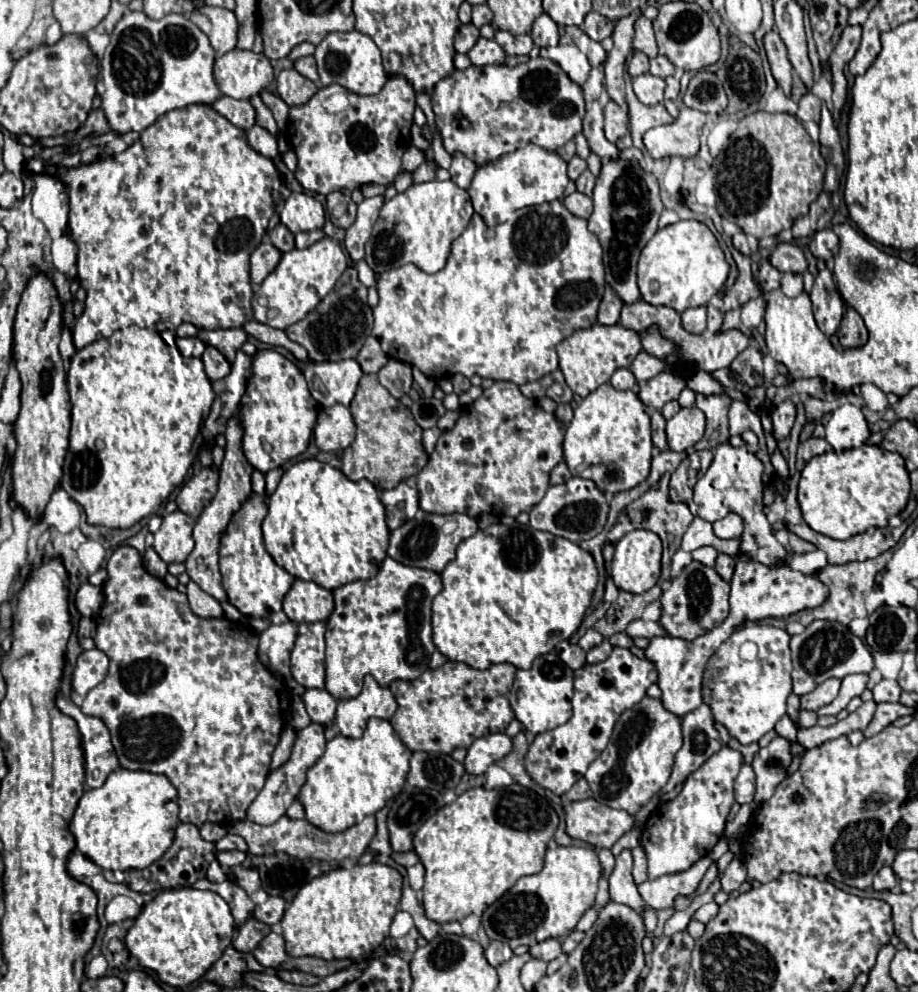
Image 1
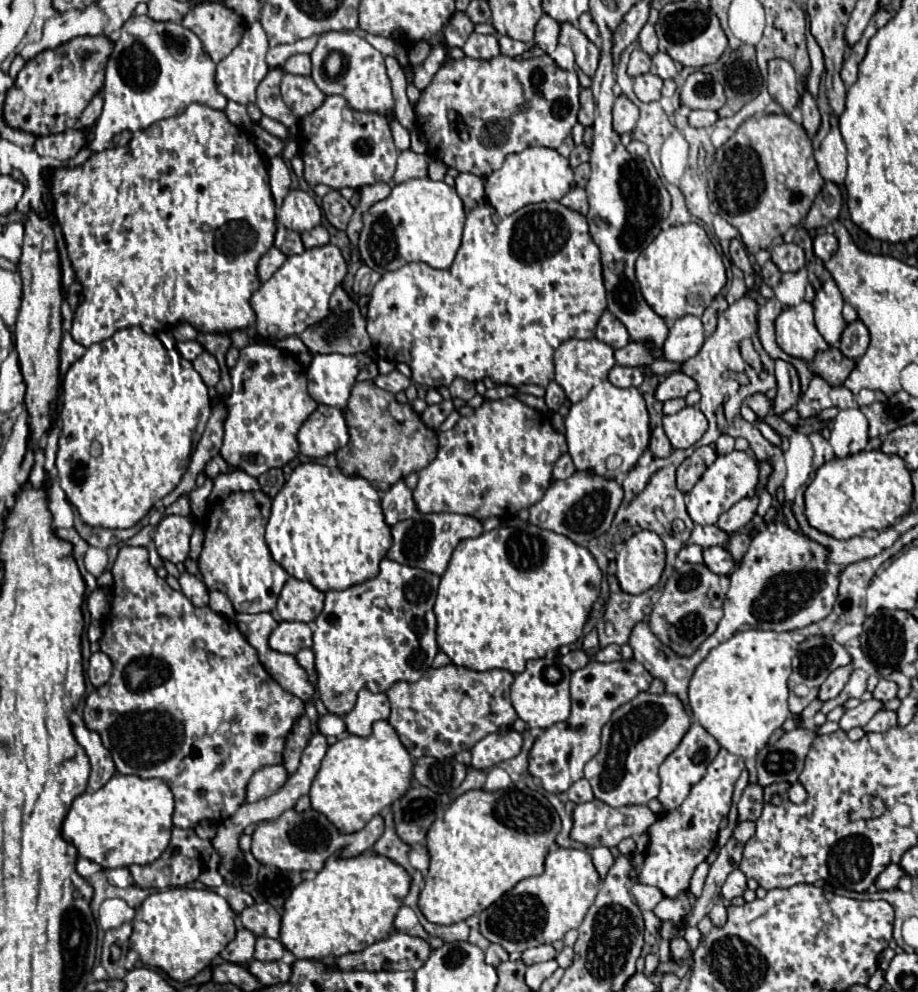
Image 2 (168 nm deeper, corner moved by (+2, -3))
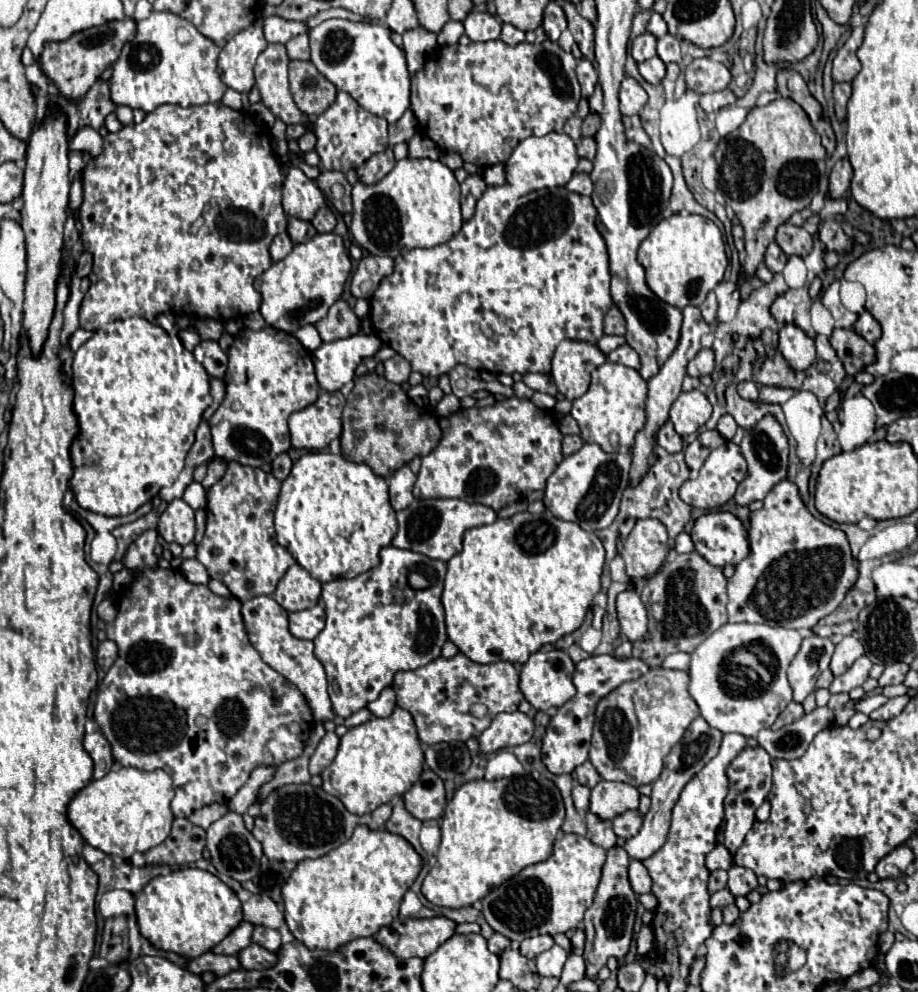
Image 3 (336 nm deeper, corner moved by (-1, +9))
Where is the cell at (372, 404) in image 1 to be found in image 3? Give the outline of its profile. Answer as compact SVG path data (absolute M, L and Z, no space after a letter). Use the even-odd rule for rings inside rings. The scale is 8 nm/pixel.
M366 374L354 380L354 388L350 396L346 398L346 406L342 412L342 456L350 462L362 462L372 468L378 476L392 476L398 468L408 464L414 456L426 456L430 454L436 444L440 442L440 426L438 420L428 412L428 410L418 410L418 406L406 396L406 392L398 386L388 382L382 376L376 374Z

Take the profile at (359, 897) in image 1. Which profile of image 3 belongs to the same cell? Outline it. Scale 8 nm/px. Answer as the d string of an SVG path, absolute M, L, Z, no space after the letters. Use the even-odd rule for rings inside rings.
M358 826L352 838L320 858L298 862L282 886L284 918L296 940L308 948L338 950L350 940L374 936L400 910L406 890L422 868L420 854L388 830Z

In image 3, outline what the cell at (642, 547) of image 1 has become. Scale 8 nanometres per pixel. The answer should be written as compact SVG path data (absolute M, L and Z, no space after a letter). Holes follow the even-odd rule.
M652 518L638 520L636 526L632 528L632 532L628 534L628 538L624 540L624 546L622 546L622 558L626 562L626 574L632 580L634 578L650 578L652 574L656 574L658 568L662 566L666 554L668 554L668 546L662 544L666 540L668 540L668 534L666 534L664 524L660 524L660 520L652 520Z

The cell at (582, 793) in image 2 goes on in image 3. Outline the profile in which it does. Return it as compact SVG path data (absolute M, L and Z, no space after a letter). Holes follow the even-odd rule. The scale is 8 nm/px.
M586 760L584 764L580 764L580 766L574 770L574 778L576 778L580 784L588 786L588 788L594 788L594 786L602 780L602 776L596 772L596 768L592 766L590 760Z

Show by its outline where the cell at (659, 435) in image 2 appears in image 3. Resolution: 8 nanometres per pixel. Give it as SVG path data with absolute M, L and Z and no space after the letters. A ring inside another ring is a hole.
M670 420L660 428L660 432L658 432L658 436L656 436L656 442L658 442L662 448L666 448L670 454L680 452L682 446L684 446L684 444L682 444L682 436L676 434L676 430L674 430L674 426L672 426Z

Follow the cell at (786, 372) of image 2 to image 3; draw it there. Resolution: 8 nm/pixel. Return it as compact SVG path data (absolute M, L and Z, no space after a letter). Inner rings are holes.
M782 324L778 350L794 370L806 370L816 358L814 340L796 324Z

